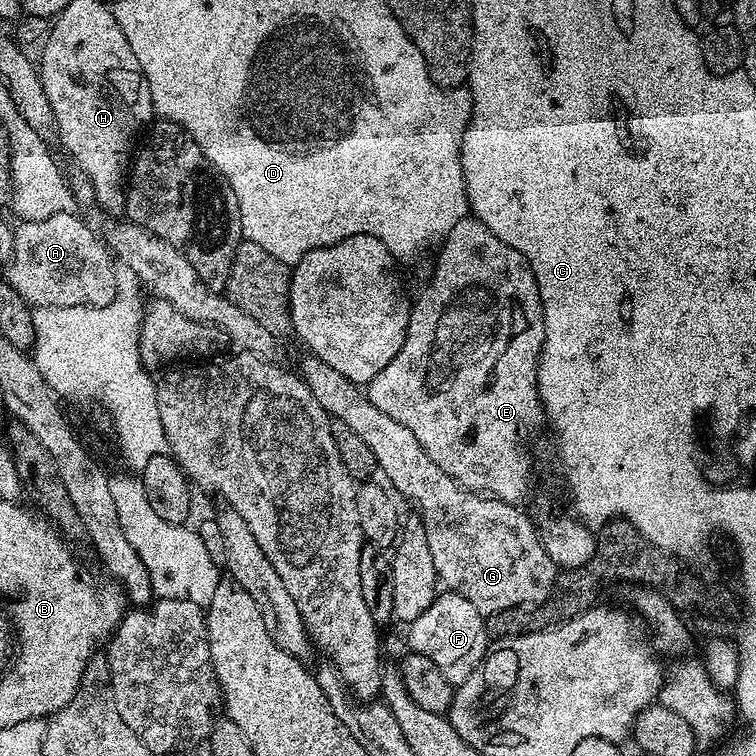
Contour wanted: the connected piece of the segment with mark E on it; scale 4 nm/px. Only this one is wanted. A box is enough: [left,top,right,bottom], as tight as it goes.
[366,218,544,502]

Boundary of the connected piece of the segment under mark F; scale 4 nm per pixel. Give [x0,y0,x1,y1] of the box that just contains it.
[407,590,490,686]

